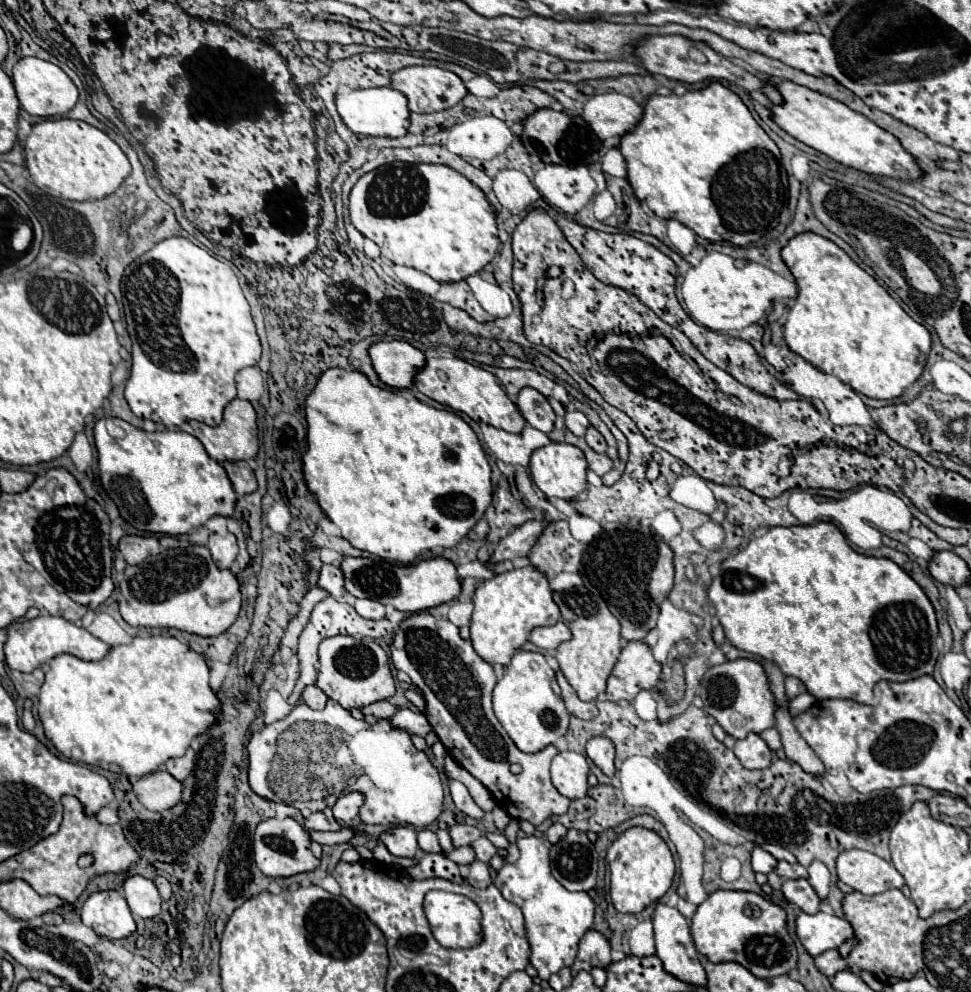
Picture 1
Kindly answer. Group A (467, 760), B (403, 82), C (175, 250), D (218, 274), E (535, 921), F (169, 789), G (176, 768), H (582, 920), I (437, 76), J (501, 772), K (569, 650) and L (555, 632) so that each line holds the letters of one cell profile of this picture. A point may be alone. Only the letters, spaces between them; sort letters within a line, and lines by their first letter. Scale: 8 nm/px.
A J
B I
C D
E H
F
G
K
L

